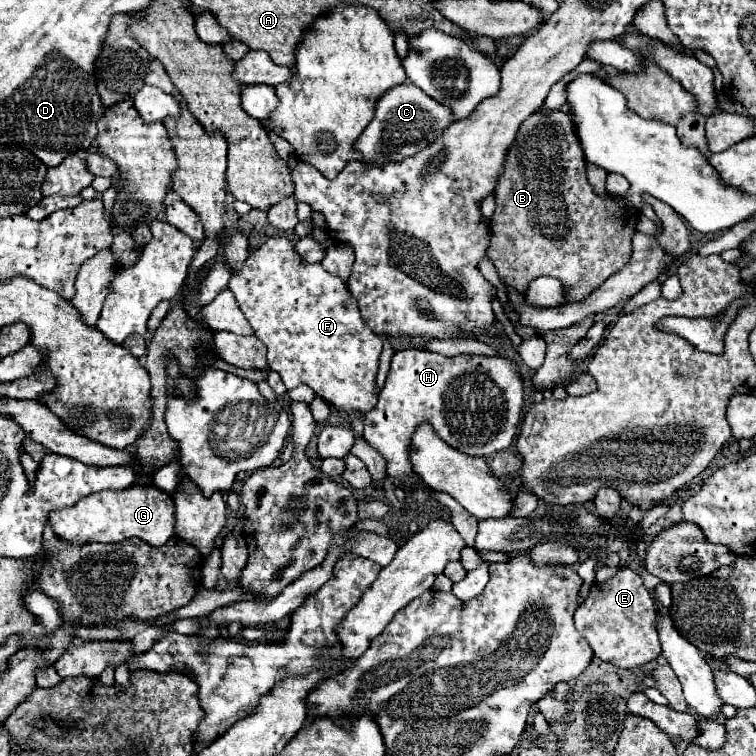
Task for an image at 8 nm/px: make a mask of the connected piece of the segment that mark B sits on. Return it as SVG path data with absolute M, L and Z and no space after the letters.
M537 111L521 123L495 189L497 209L491 217L491 245L487 249L487 257L493 261L509 291L513 289L523 295L533 279L555 277L565 287L567 301L563 305L579 303L581 299L587 299L607 277L621 271L621 267L625 267L631 259L631 237L635 233L639 213L621 197L603 199L595 195L593 187L587 183L585 169L587 163L581 145L577 143L573 121L565 111Z

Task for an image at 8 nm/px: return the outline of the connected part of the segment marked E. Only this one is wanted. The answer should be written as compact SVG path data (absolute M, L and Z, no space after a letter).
M621 565L613 579L591 585L587 599L575 611L575 627L591 645L595 657L631 669L659 657L657 611L655 599L645 589L643 579L627 565Z

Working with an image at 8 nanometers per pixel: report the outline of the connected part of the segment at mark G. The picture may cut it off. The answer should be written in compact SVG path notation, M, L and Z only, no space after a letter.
M133 485L123 491L99 491L93 493L81 503L73 507L65 507L51 515L51 525L55 535L61 539L83 545L87 541L101 541L101 543L119 543L129 537L139 537L153 547L161 547L167 543L173 531L173 497L155 485Z

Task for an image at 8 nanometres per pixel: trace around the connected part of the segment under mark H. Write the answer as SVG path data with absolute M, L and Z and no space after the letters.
M405 349L391 361L377 407L363 417L363 437L387 461L387 475L403 485L409 479L411 483L405 485L405 489L411 493L413 501L423 503L429 501L435 491L421 481L409 459L411 439L421 423L429 423L437 437L461 453L485 457L511 445L521 421L521 407L523 383L515 363L503 357L443 357L421 349Z

